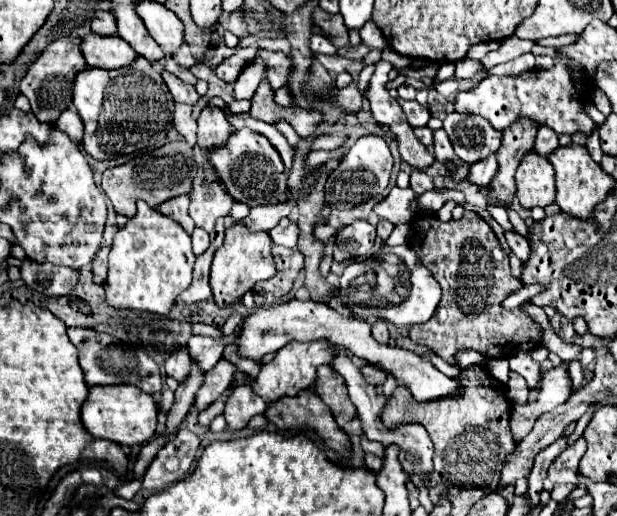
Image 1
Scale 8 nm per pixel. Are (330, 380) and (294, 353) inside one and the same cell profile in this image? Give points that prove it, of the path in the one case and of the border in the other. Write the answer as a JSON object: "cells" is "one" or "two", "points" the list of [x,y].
{"cells":"two","points":[[313,387],[316,380],[317,368],[325,364],[332,365]]}

